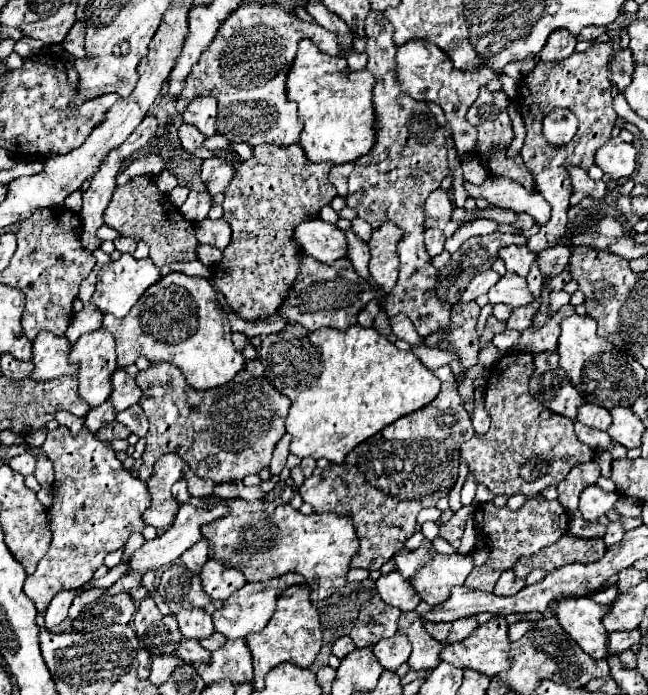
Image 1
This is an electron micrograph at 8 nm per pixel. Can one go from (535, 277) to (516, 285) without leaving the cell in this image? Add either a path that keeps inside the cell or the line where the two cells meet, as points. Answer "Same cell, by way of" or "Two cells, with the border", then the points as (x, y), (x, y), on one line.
Two cells, with the border (526, 277), (528, 288), (537, 299)

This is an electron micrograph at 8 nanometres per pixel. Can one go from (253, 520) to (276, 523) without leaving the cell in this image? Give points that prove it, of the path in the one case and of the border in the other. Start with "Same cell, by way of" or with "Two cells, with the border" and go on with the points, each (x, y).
Same cell, by way of (266, 522)

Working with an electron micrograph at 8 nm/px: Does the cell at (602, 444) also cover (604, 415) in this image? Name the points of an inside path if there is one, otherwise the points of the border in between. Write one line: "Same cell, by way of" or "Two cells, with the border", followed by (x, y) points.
Two cells, with the border (576, 419), (579, 420), (582, 424), (585, 424), (586, 426), (591, 426), (592, 428), (598, 428), (598, 430), (607, 431)

